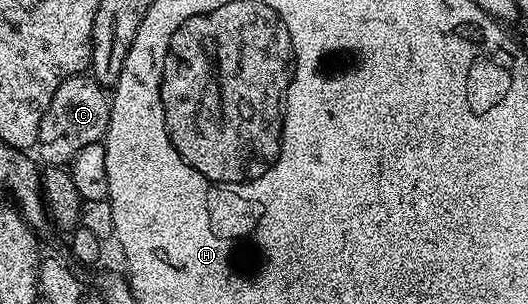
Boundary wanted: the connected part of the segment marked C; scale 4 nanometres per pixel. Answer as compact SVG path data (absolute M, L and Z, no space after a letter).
M78 73L66 79L56 90L48 110L40 120L36 145L36 152L41 158L39 161L44 161L48 166L67 165L84 146L99 143L105 137L109 121L109 95L103 85L87 73Z

